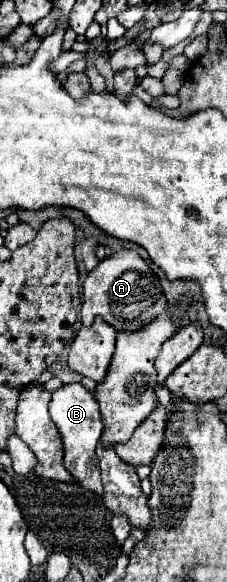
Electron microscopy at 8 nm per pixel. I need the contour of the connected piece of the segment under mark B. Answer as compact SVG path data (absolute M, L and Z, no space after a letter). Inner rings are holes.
M63 384L53 392L51 398L51 420L57 426L61 440L63 440L63 454L65 454L65 468L73 474L73 478L87 490L103 494L101 476L99 476L99 462L95 456L95 446L99 442L103 422L99 414L99 404L93 394L83 384Z

